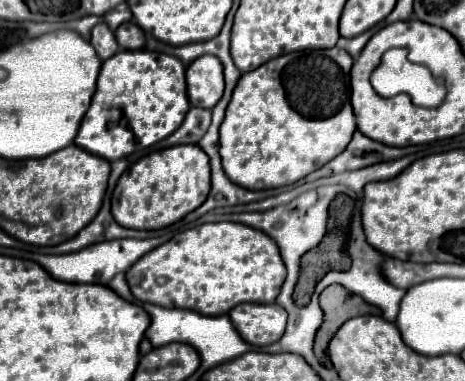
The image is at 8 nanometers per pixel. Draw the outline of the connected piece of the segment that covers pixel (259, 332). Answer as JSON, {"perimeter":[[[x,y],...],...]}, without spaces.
{"perimeter":[[[241,303],[229,317],[239,335],[257,347],[275,343],[287,325],[287,311],[277,303]]]}

